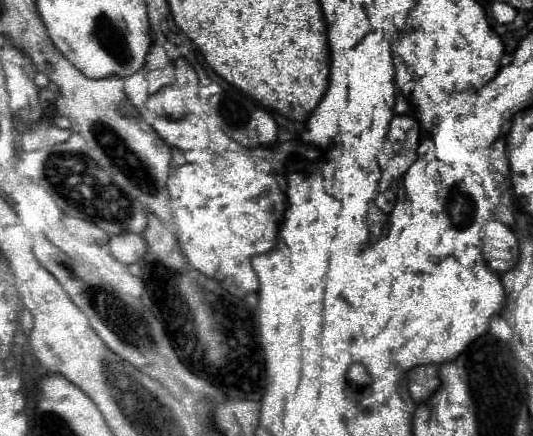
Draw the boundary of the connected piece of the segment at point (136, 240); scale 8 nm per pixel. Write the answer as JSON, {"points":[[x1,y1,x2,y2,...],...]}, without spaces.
{"points":[[135,233,115,235,115,237,109,239,107,247,109,247,111,255,125,265,141,261,145,257,145,251,147,251,145,239,141,235,135,235]]}

